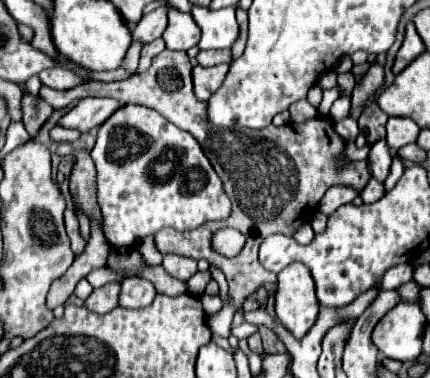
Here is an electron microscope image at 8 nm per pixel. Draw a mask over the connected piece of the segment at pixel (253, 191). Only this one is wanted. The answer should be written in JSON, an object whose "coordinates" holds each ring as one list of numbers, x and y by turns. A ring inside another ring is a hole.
{"coordinates":[[165,49,153,59,153,65,145,73,135,73,123,81,113,83,81,83,73,87,73,93,41,85,39,95,55,109,63,109,83,97,111,97,121,103,139,103,157,109,167,121,191,133,199,141,203,153,223,181,223,189,233,203,233,213,225,221,203,223,195,231,187,233,179,233,175,229,157,231,155,243,161,253,171,251,193,259,207,259,211,265,221,267,229,286,231,301,224,303,221,311,209,316,207,324,214,334,228,338,234,314,241,309,245,299,265,283,277,281,277,277,265,271,257,261,261,241,273,233,293,235,301,225,315,217,317,205,331,183,351,183,351,187,361,191,369,181,369,173,365,161,339,161,345,151,345,139,335,131,333,121,327,117,313,117,305,123,287,123,281,127,269,125,259,131,223,129,211,125,207,119,207,101,199,101,193,95,189,60,185,51],[279,151,285,155,279,155],[289,157,293,163,289,163],[221,227,233,227,245,235,245,245,239,255,225,257,211,247,211,237,205,233,215,233]]}

